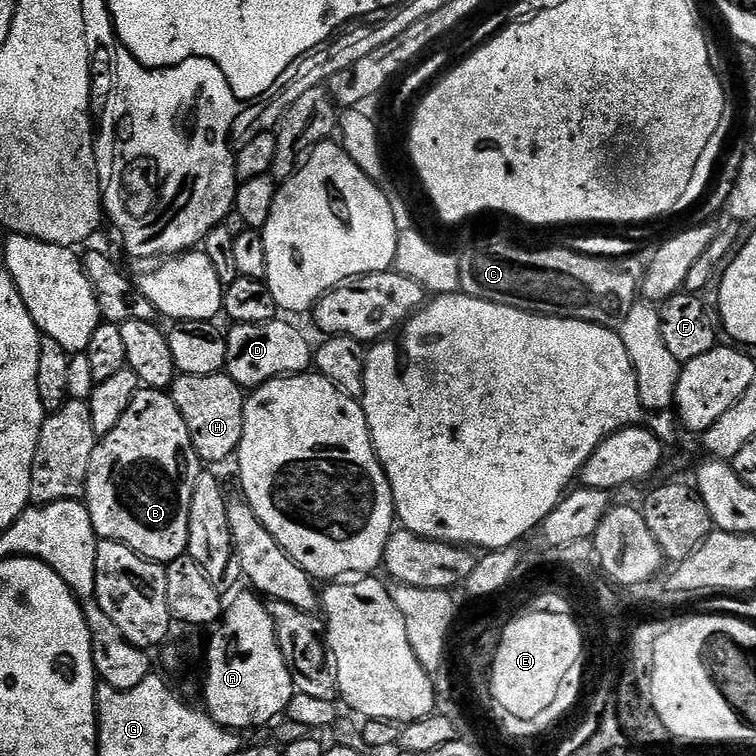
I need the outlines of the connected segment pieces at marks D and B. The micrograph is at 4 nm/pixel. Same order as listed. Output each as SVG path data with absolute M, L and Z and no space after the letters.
M284 318L257 324L232 324L226 332L228 341L228 363L226 375L234 378L241 388L251 390L270 382L279 376L299 376L301 372L309 371L314 364L314 348L308 345L308 340L292 324L287 324Z
M141 387L130 406L126 406L122 422L118 422L110 434L97 439L90 458L82 500L88 505L97 537L118 542L155 564L166 566L185 555L190 538L190 498L194 498L194 482L198 482L201 471L202 461L194 450L194 442L190 442L186 418L182 418L171 395L158 388Z

